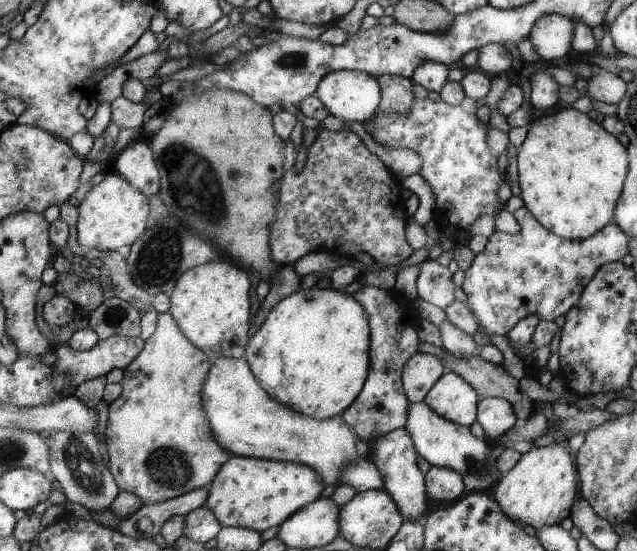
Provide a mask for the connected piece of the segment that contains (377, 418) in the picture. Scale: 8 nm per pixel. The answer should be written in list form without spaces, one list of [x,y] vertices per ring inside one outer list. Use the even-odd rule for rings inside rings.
[[[370,285],[364,286],[352,294],[369,313],[372,336],[371,367],[361,395],[342,415],[354,432],[369,444],[373,444],[375,440],[397,428],[406,427],[409,410],[412,406],[405,389],[403,372],[406,363],[418,354],[418,348],[414,348],[414,344],[418,344],[418,342],[412,342],[412,340],[392,342],[392,336],[396,336],[396,334],[392,334],[392,330],[394,330],[392,328],[392,306],[388,306],[392,302],[390,291],[392,290],[384,290],[384,288]]]

